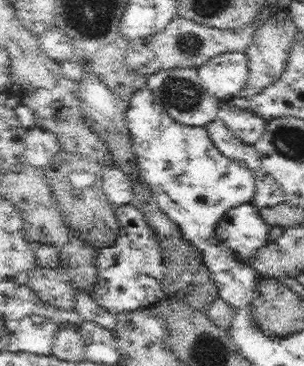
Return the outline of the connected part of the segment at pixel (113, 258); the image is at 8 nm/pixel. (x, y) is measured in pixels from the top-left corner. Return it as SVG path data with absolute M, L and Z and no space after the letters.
M127 202L117 206L115 219L119 222L119 236L113 248L100 250L96 254L98 276L91 292L98 306L116 316L141 309L141 306L153 300L162 300L162 283L167 266L162 260L153 228L146 223L145 216L134 204Z

